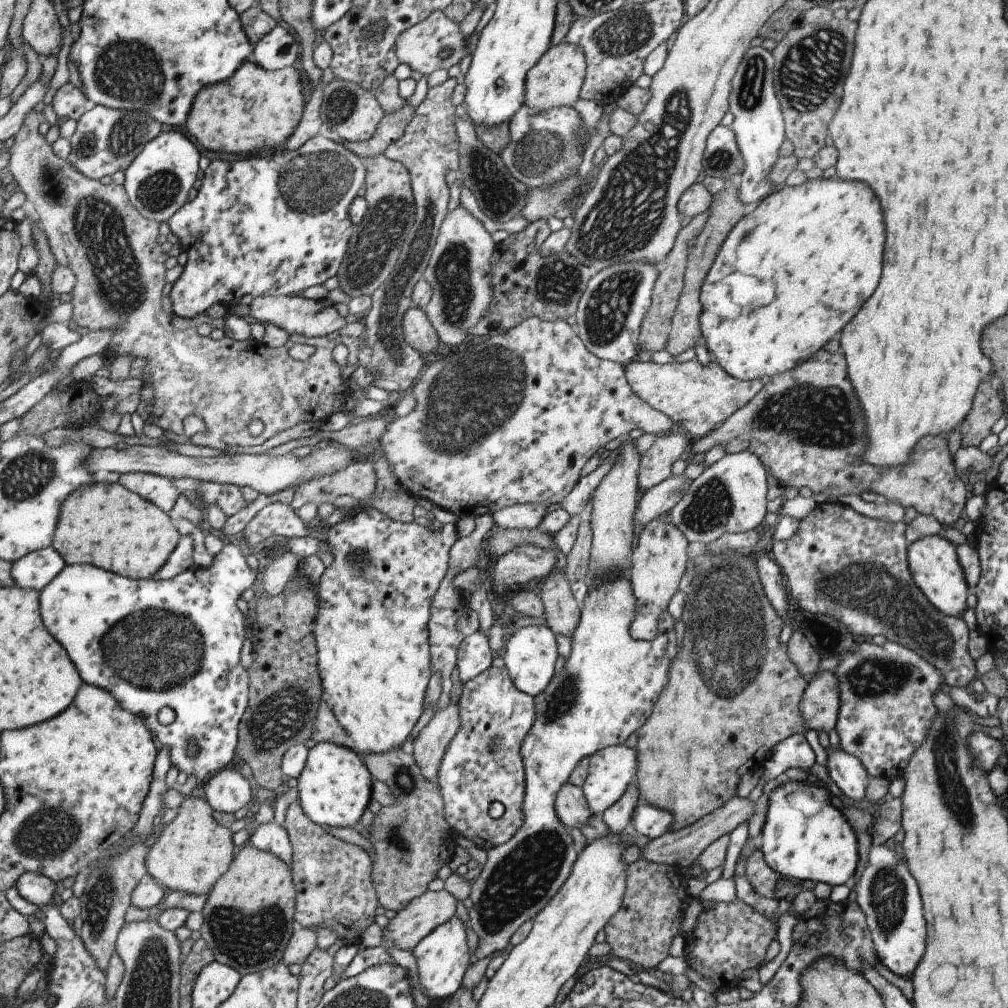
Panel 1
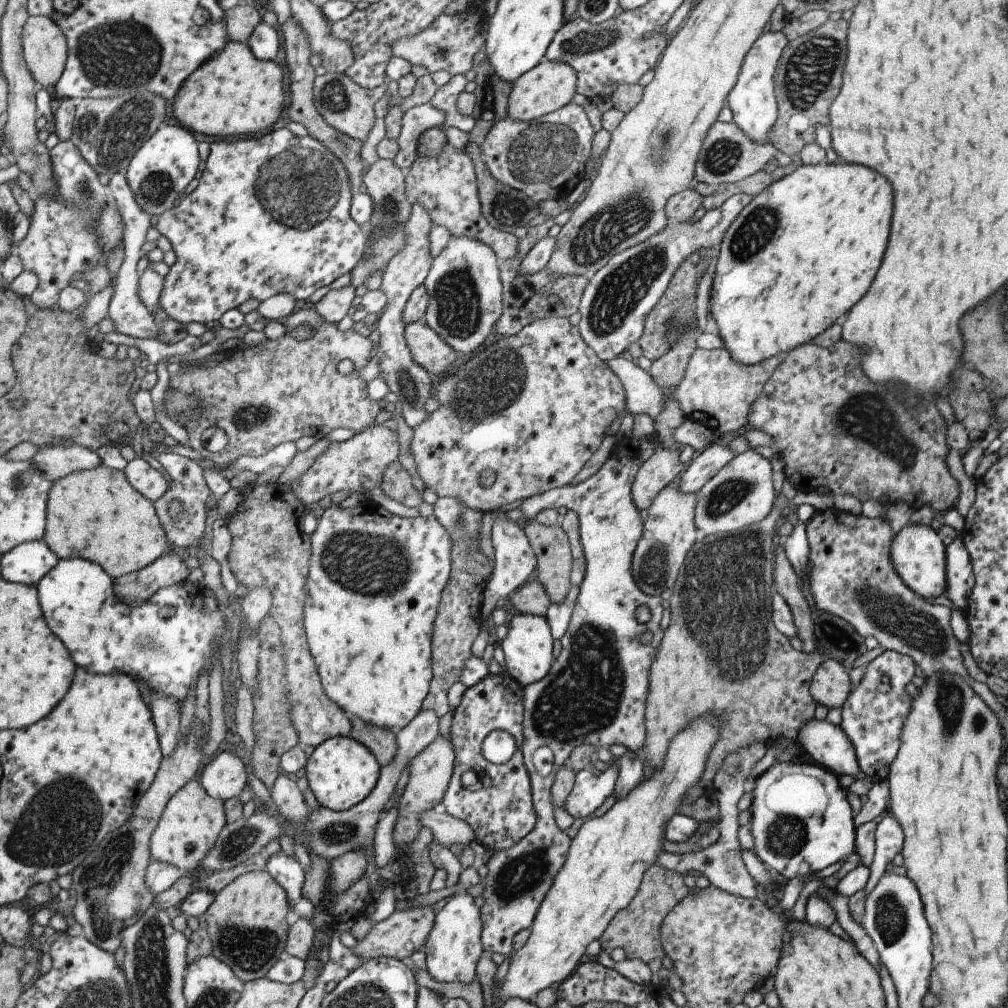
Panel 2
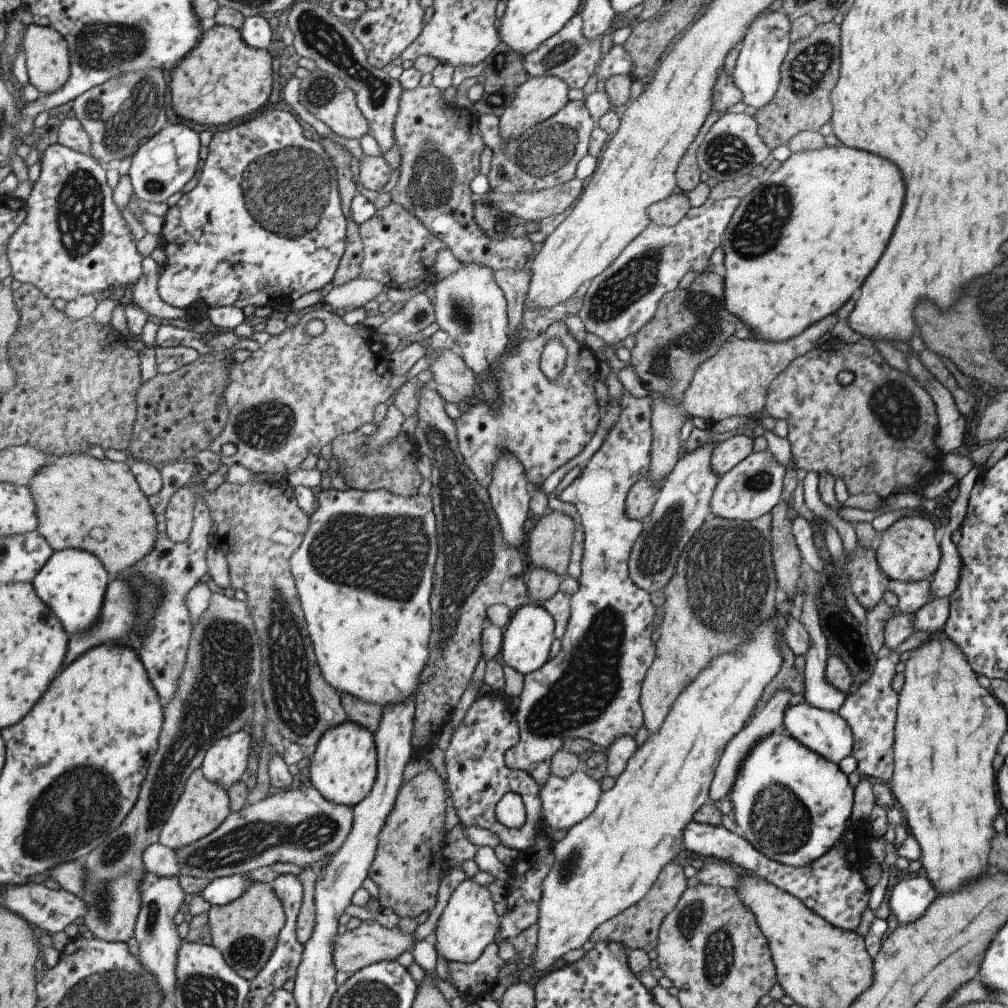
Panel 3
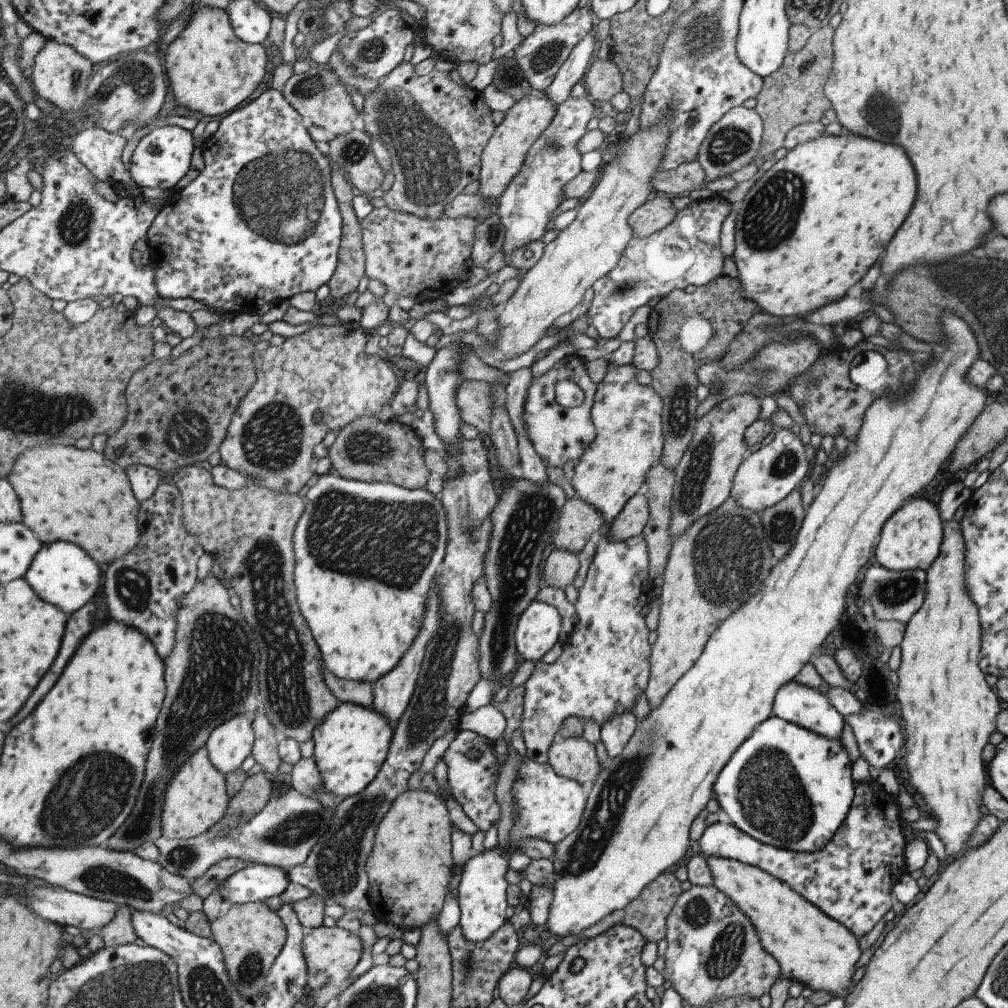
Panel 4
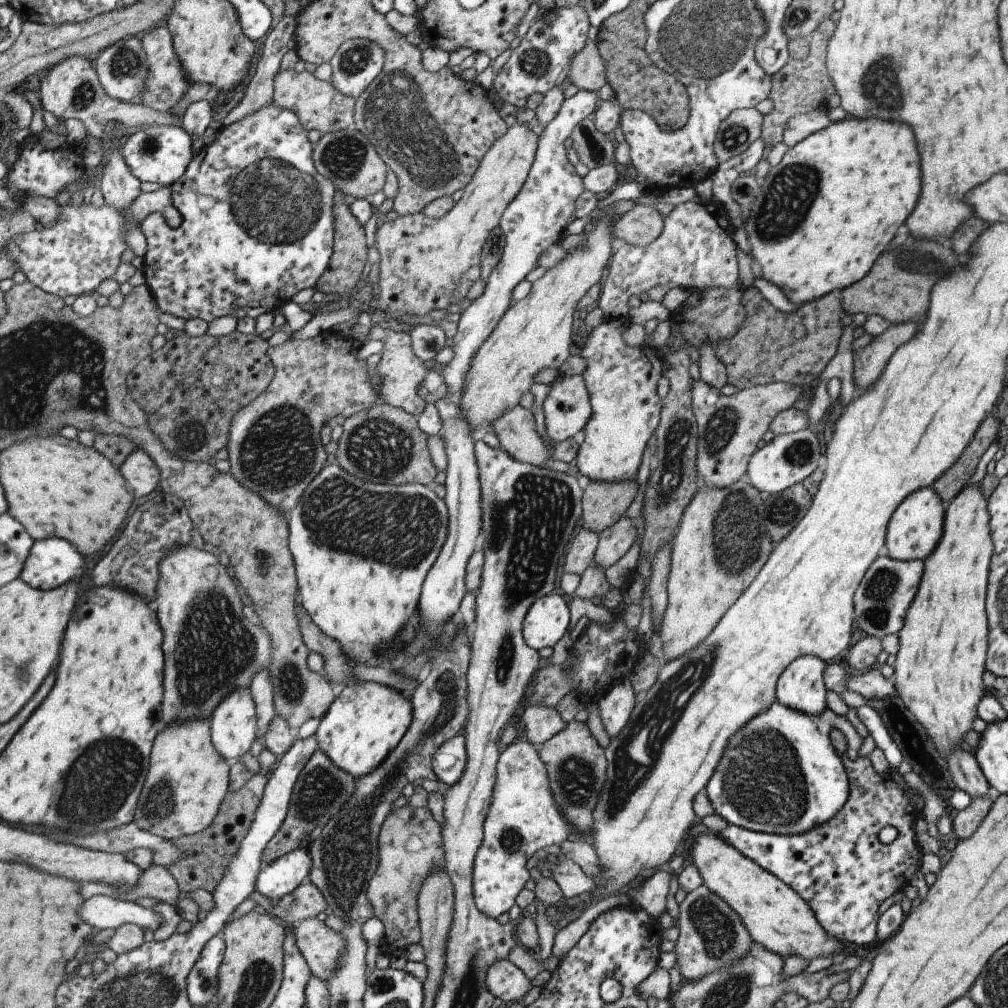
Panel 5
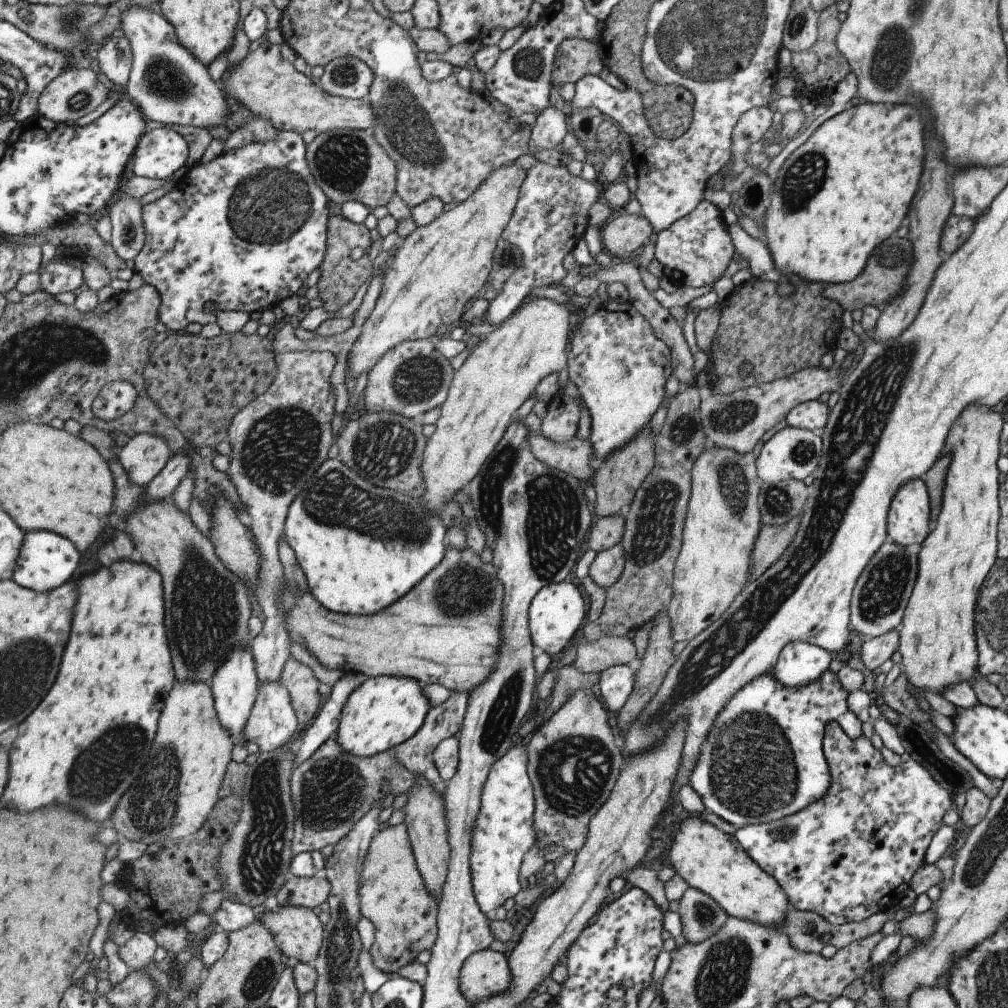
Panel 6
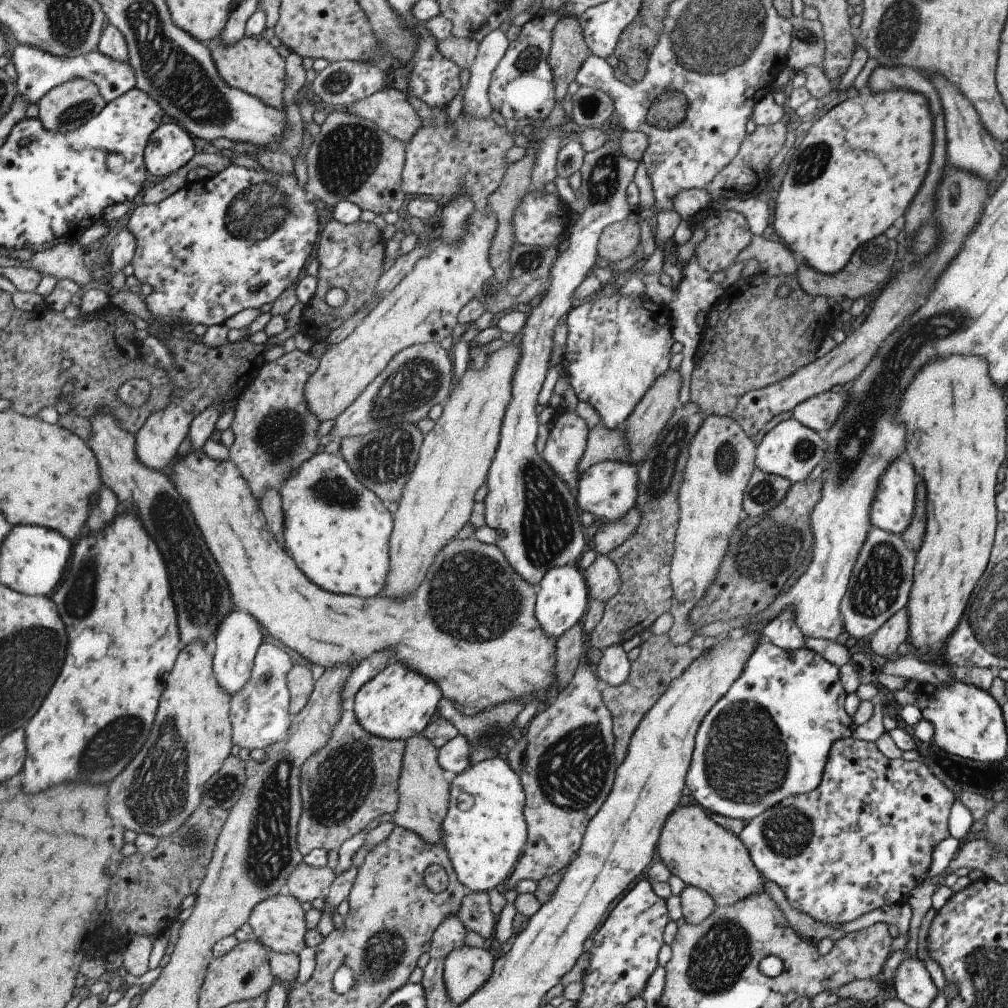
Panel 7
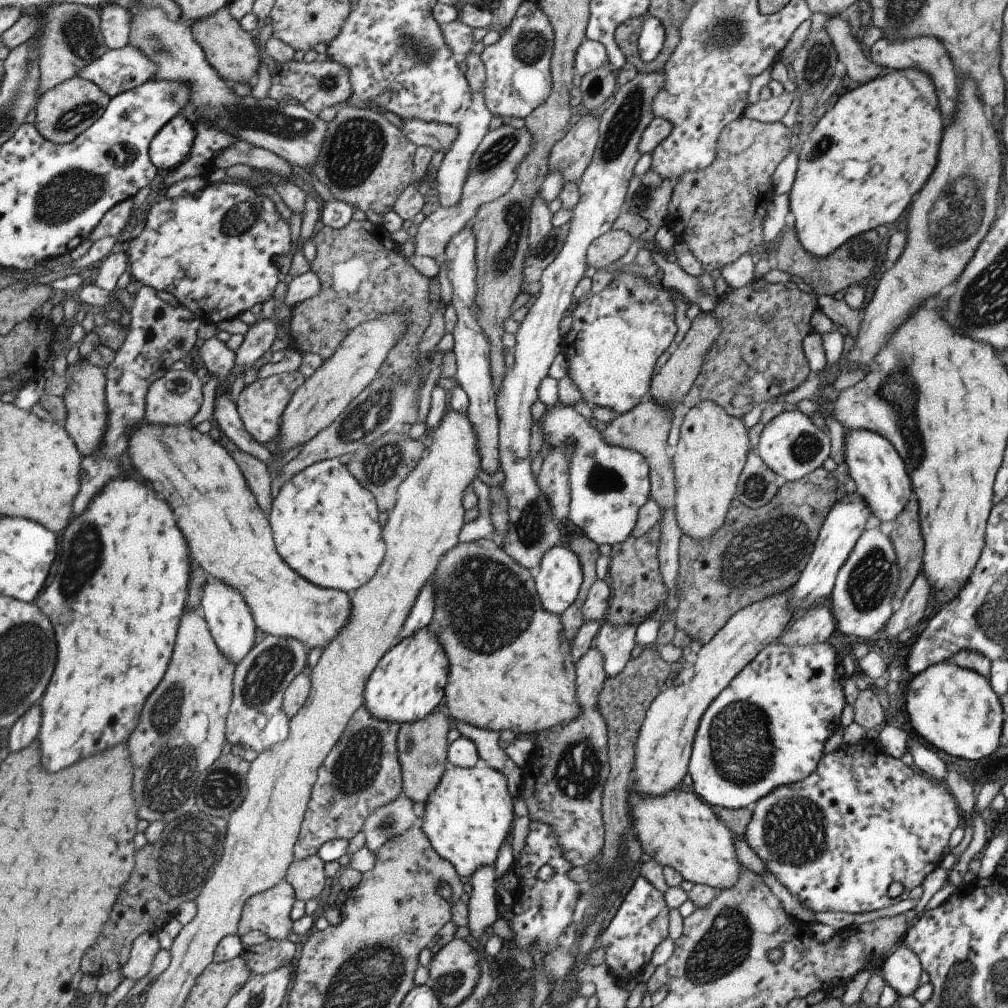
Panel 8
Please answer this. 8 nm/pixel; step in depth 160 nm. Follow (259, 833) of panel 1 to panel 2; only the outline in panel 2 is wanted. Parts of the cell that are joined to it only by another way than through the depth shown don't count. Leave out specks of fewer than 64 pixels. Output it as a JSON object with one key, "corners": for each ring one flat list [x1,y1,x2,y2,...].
{"corners":[[280,850,279,853,267,859,264,870,271,875,271,878,275,879,275,882,278,882,279,886,282,886,289,910,292,910,292,907,302,896,301,887,306,877,297,860]]}

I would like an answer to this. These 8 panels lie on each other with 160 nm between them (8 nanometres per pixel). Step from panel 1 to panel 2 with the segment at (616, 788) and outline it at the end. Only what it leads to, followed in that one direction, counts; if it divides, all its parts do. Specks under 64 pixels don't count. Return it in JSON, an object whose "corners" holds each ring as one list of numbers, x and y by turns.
{"corners":[[616,760,602,773,596,773,590,767,575,772,573,786,562,804,563,810,573,819,593,814,614,790,617,765]]}

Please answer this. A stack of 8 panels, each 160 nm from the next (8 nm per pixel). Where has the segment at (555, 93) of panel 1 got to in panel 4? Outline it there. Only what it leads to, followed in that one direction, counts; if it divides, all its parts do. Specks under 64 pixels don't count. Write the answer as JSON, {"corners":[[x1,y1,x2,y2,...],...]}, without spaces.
{"corners":[[532,91,527,96,523,96,519,101,504,112,503,121,493,130,487,145,481,152,479,166,479,188,476,194,481,194,483,198,493,198,497,202,499,196,505,190,505,186,519,172,523,163,523,158,531,144,539,137,539,134,547,128,549,122,555,116,556,107,553,102,545,96,545,92]]}

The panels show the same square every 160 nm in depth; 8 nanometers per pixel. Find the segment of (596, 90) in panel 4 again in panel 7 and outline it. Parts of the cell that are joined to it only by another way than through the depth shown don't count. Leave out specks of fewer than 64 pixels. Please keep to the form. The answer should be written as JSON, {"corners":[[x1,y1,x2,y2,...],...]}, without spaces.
{"corners":[[563,15,552,28,550,49,546,58,556,98,562,98,567,85,573,82,577,69,589,54,578,19]]}

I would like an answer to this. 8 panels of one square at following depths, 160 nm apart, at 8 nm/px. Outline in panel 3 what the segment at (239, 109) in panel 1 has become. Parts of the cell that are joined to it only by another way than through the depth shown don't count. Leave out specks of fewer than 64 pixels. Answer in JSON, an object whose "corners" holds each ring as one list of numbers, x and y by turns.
{"corners":[[211,23,199,44,167,75,171,109,177,116,203,126,225,126,236,117,243,120,268,100,271,74,271,58,265,50,244,44,238,30]]}

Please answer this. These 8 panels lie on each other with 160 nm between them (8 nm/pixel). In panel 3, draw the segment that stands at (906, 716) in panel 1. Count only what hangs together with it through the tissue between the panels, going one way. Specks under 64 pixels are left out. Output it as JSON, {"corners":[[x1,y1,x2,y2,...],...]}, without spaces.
{"corners":[[897,653,879,658,872,667,871,675,865,682,859,682,855,690,848,692,837,715,849,726,853,740,850,754,855,759,855,767,859,775,876,782,887,782,893,771,893,740,896,718,897,696,891,688,895,676,895,665,899,662]]}

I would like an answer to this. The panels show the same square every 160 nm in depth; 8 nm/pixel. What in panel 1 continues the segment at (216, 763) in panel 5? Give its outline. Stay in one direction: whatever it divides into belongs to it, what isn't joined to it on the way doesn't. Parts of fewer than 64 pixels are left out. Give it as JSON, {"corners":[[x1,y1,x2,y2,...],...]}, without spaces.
{"corners":[[189,794,172,809,167,823,160,827,144,858,147,876,153,877,165,891,200,895,209,892,228,869,235,855,232,833,211,816,212,808,204,798]]}

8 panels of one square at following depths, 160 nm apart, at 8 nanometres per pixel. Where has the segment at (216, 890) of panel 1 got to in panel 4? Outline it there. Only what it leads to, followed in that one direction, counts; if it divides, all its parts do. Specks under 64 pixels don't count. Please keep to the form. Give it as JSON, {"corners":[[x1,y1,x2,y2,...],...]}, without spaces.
{"corners":[[247,902,231,905,224,914,219,914,210,923,210,939,222,953,223,963,231,984,237,988,244,1003,259,994,265,986,265,976,273,960,283,947,285,930,279,916,262,902]]}

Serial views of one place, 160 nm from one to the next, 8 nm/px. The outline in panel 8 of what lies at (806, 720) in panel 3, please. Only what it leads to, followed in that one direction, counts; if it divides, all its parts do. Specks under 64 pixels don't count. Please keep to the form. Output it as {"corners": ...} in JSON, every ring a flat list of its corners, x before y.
{"corners":[[855,490,848,495,841,496,832,503,818,530,808,561,801,574,799,574,797,582,792,586,792,593,788,597,786,609,796,612,799,608,809,607,814,604,815,600,819,600,819,598,830,596,839,568,849,556,856,540,860,537,870,519,872,519,872,516,866,502]]}

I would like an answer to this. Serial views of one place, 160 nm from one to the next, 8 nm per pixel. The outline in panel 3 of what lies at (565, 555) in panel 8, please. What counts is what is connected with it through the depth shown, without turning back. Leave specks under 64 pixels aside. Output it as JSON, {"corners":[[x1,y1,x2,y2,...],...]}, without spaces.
{"corners":[[522,605,514,610,507,626,502,631,499,656,505,665,525,674,534,673,549,660,549,651,554,632,553,618,537,605]]}

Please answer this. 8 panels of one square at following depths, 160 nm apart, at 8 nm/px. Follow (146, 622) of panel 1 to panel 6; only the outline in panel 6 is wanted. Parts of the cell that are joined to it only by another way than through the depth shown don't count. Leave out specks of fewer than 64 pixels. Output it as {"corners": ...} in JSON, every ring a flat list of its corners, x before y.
{"corners":[[29,532,26,536,26,541,23,542,23,550,21,558,19,558,18,569,15,570,15,580,21,586,25,586,30,590,38,592,48,592,54,590,57,586,61,586,63,582,67,582,77,564,79,564,79,552,71,546,69,540,51,534,51,532]]}

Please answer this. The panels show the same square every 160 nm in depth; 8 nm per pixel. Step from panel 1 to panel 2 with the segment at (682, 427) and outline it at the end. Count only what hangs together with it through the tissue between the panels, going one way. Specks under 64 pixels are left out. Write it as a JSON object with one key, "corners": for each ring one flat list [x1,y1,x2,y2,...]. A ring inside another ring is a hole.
{"corners":[[695,347,684,368,681,382,674,388,672,395,677,399,681,410,687,420,701,423,710,428,714,433,740,432,746,429,747,418,750,413,751,403,759,396,773,369,785,358,787,352,779,353,756,362,752,365,739,364,734,361,725,347,716,349,703,349],[619,355,605,364,620,380,624,402,631,414,645,413,654,417,659,412,664,397,647,371,635,366,627,355]]}

